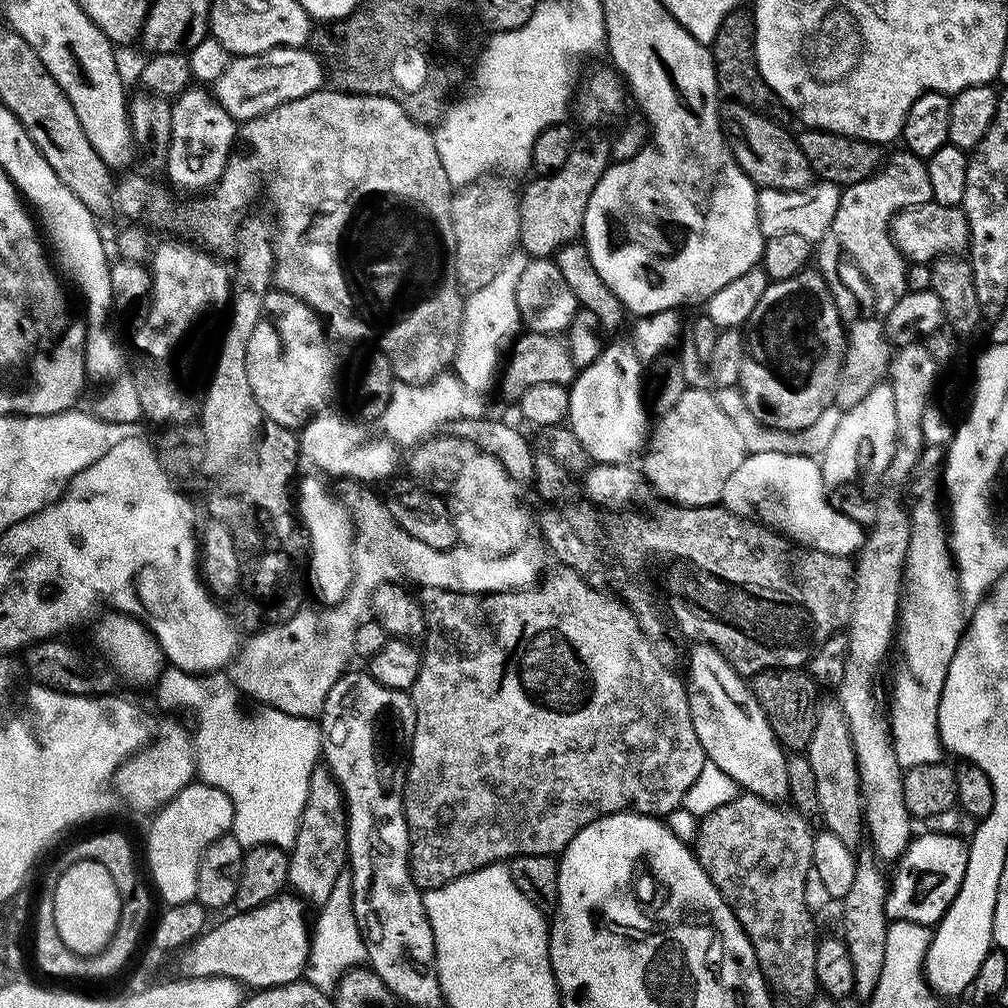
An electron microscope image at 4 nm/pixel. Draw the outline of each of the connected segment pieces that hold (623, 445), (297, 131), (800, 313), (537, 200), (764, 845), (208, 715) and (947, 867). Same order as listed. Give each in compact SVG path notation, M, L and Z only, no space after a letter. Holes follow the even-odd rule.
M624 340L624 342L614 342L607 343L604 347L604 352L600 355L599 359L595 361L588 368L581 369L577 373L577 377L572 386L572 397L573 397L573 407L572 407L572 429L575 434L578 436L579 440L585 445L590 454L598 461L598 459L602 460L603 465L635 465L641 463L647 450L650 446L650 439L654 432L654 422L652 424L650 420L650 414L648 412L648 408L646 406L646 398L644 396L644 386L642 384L642 368L644 368L643 361L637 358L637 352L635 348L629 341Z
M321 90L308 94L294 101L288 101L270 109L268 113L254 117L241 123L238 128L238 143L234 151L228 155L228 161L220 181L205 195L200 198L200 208L196 208L196 216L200 220L186 220L190 231L196 234L207 251L213 254L221 254L228 247L235 245L238 240L238 229L242 223L244 211L256 200L256 195L263 190L264 184L268 187L268 196L276 203L276 212L280 215L280 221L275 221L274 251L276 263L274 265L274 284L279 291L289 292L302 302L306 302L315 311L317 316L326 321L326 328L333 337L340 340L372 340L376 332L368 320L363 320L356 313L356 304L380 304L384 300L384 284L421 284L428 288L428 297L417 306L413 312L405 314L401 320L393 322L389 328L380 332L379 351L387 356L392 363L392 371L395 372L397 381L405 384L431 384L433 380L440 379L453 367L456 353L459 350L460 331L464 326L464 302L459 283L456 281L455 240L454 226L451 225L451 202L454 195L454 186L450 178L446 178L446 166L442 166L442 158L439 157L436 137L431 131L428 132L407 112L405 105L395 96L367 96L361 92L342 92L339 90ZM359 208L368 209L364 212L364 220L360 220Z
M812 266L794 274L794 278L773 280L758 306L754 306L754 314L750 314L746 328L748 353L738 388L744 391L749 410L764 416L766 423L781 428L785 434L802 431L835 401L840 371L844 366L846 333L838 306L834 306L830 286L826 286L822 274Z
M588 136L577 139L574 150L570 150L570 158L562 165L562 170L554 170L547 174L537 175L537 180L532 180L519 193L521 230L519 247L532 258L552 258L556 251L581 239L584 231L584 215L586 206L590 202L590 194L594 194L594 186L602 178L610 163L609 141L600 136Z
M738 794L726 806L718 806L699 821L694 837L696 859L700 861L710 882L736 915L737 922L748 936L758 958L758 966L773 993L781 992L792 1000L807 1001L817 989L814 954L818 931L813 913L804 901L806 874L813 871L811 848L814 828L802 817L779 803L751 794Z
M165 667L160 679L154 685L156 700L164 708L185 708L196 719L196 732L191 733L192 751L196 758L196 776L201 781L226 794L232 803L231 835L244 849L259 844L273 844L279 848L291 849L302 806L306 806L306 790L310 774L322 754L322 733L315 719L291 716L270 707L260 706L252 720L244 717L240 709L241 693L224 674L197 674L184 672L181 668Z
M926 832L920 836L915 835L893 867L895 870L893 876L890 876L886 896L887 919L910 921L927 928L938 924L945 911L952 905L958 890L961 889L968 858L968 843L964 838L960 839L946 832Z

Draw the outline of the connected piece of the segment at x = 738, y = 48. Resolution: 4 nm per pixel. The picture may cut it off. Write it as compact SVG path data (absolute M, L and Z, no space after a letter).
M738 7L730 14L726 14L726 18L722 18L722 26L718 26L718 34L712 39L710 47L716 67L716 87L719 95L728 96L724 98L753 108L755 112L775 113L775 108L778 108L776 95L762 78L756 65L756 27L751 11Z

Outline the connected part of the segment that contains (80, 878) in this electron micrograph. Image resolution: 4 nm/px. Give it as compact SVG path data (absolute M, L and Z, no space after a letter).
M79 860L61 871L53 894L53 920L56 937L79 956L103 951L116 935L121 898L111 874L96 860Z

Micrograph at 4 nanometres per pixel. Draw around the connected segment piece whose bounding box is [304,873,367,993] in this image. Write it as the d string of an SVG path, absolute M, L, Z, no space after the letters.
M347 873L338 876L329 898L321 905L319 912L310 934L304 978L308 983L318 986L321 992L331 993L345 972L359 967L367 959L367 943L365 937L362 938L361 925L356 923L353 913L352 879Z

